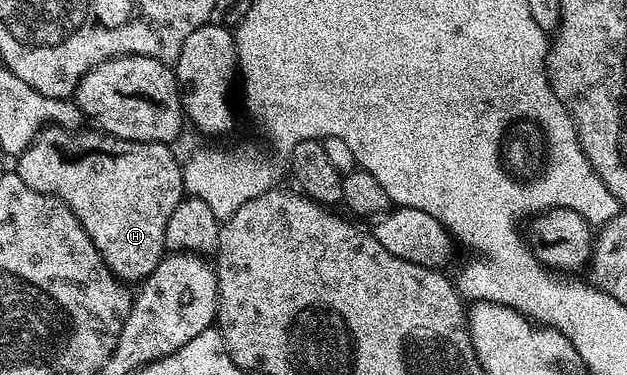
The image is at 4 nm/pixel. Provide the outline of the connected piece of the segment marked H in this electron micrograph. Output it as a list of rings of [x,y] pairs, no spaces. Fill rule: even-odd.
[[[51,128],[40,133],[18,155],[17,172],[29,188],[60,198],[71,209],[81,228],[85,228],[89,240],[93,240],[97,252],[101,252],[105,264],[120,282],[142,283],[165,256],[165,228],[185,197],[183,166],[175,159],[172,147],[166,142],[130,142],[124,138],[110,137],[95,128],[91,128],[88,134],[71,133],[75,132],[67,128]],[[63,146],[83,146],[84,154],[63,154]]]

